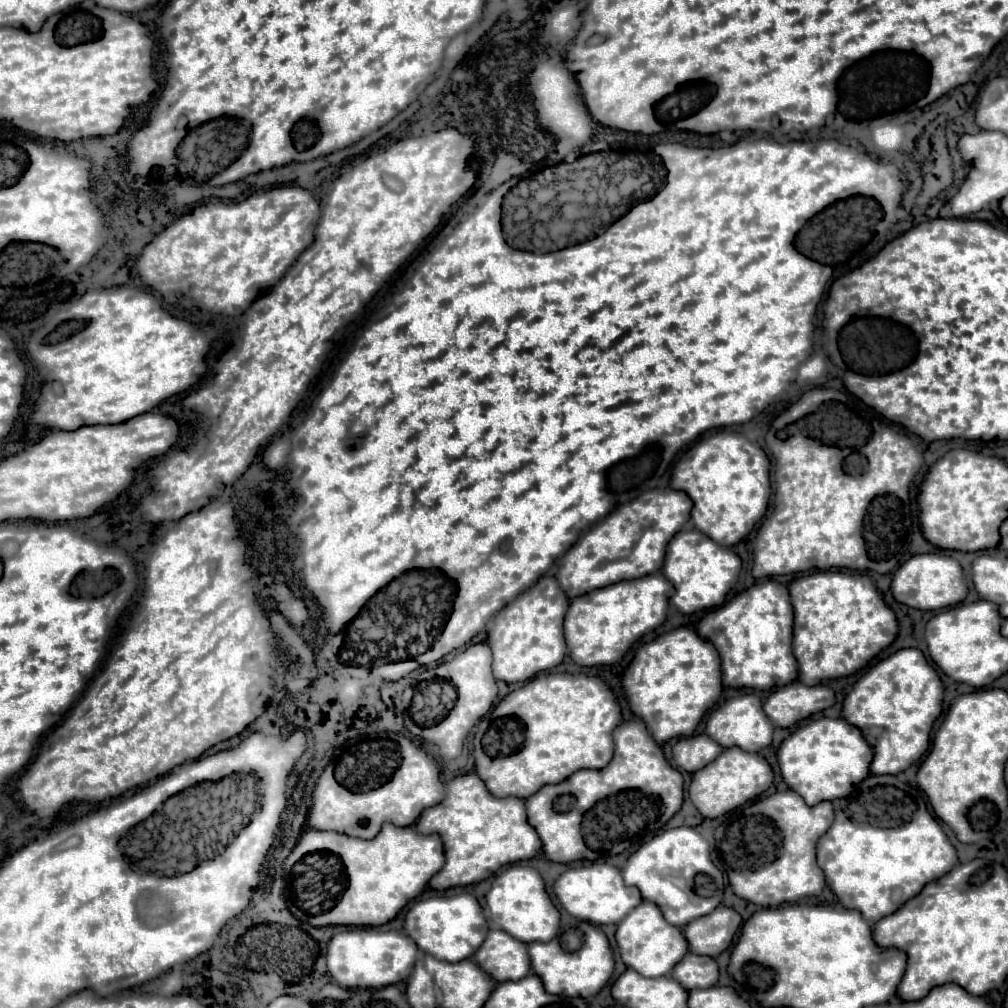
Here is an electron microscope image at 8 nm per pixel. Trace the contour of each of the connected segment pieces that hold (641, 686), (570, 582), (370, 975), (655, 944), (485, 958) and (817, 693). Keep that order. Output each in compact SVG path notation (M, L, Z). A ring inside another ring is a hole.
M679 627L641 645L629 663L621 685L631 713L637 715L647 725L649 735L663 745L669 739L693 735L703 715L719 699L723 691L719 653L691 627Z
M671 488L654 489L645 491L632 499L625 505L619 505L617 509L611 511L611 515L605 517L605 521L593 525L569 551L567 555L561 557L559 567L557 567L557 583L561 585L563 593L573 599L579 597L587 591L619 583L623 579L637 579L639 575L651 575L659 573L665 557L665 547L669 539L689 521L689 511L691 511L691 499L683 491L673 491Z
M349 929L337 933L327 947L327 967L337 985L347 989L379 989L405 981L415 965L419 949L401 931Z
M643 901L639 907L635 907L619 925L615 933L617 947L621 951L621 959L627 967L639 971L645 977L663 977L669 975L671 969L683 959L687 953L687 941L679 927L669 925L657 905Z
M491 929L487 933L483 945L475 951L473 959L497 983L519 981L531 971L527 945L501 929Z
M793 681L777 691L773 691L763 711L771 719L775 727L789 729L801 723L801 719L811 717L813 713L819 713L835 703L835 693L827 685L815 685L807 687L801 681Z

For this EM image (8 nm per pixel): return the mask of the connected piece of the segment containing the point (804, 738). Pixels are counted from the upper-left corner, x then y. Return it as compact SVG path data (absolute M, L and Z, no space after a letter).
M821 717L799 725L779 747L777 763L783 781L799 793L807 805L841 799L869 775L873 751L863 739L861 731L845 719Z

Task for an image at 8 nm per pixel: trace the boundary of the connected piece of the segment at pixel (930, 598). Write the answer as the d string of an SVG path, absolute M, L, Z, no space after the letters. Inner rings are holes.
M915 555L909 561L905 561L897 573L893 575L891 583L891 593L897 603L903 603L907 607L931 611L931 609L943 609L943 607L955 606L967 595L967 585L963 581L963 571L961 565L945 555Z

